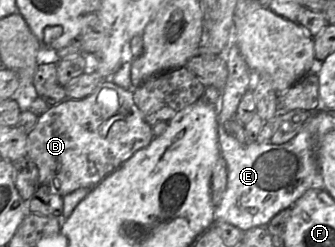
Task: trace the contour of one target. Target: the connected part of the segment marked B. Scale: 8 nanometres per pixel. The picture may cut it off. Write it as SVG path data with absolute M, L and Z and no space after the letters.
M110 79L102 81L95 90L87 97L79 100L65 99L61 103L50 107L45 113L38 116L38 121L33 130L28 134L28 152L29 157L36 164L39 172L40 184L49 186L53 192L62 197L79 188L93 188L100 183L106 176L116 170L125 161L127 161L136 151L146 147L154 138L152 127L145 121L143 113L134 102L131 89L124 89L113 83Z

